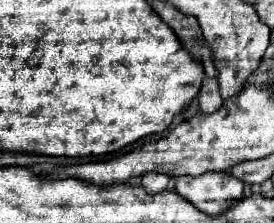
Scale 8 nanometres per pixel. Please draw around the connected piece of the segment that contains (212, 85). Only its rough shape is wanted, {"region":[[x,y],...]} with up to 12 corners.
{"region":[[203,79],[199,109],[217,111],[223,99],[217,79]]}

